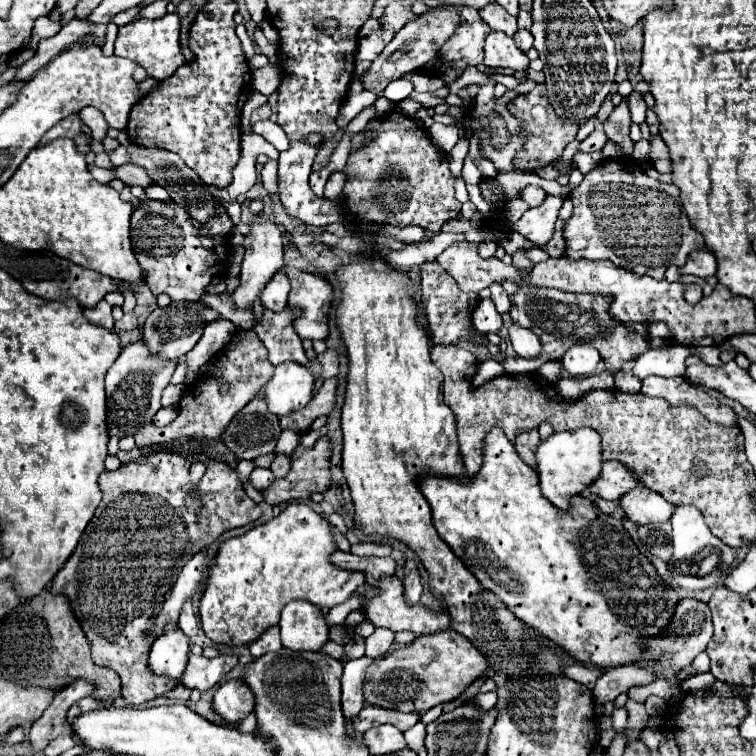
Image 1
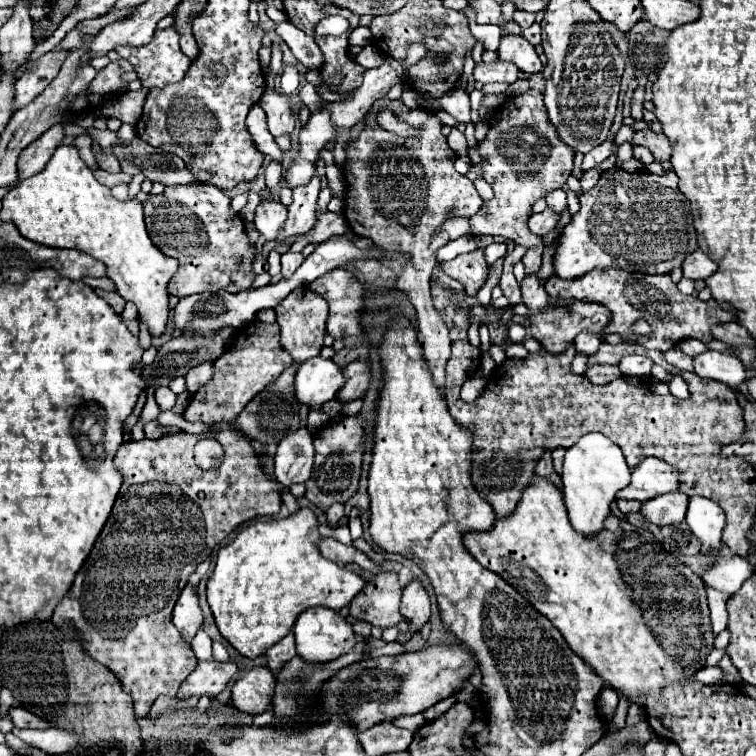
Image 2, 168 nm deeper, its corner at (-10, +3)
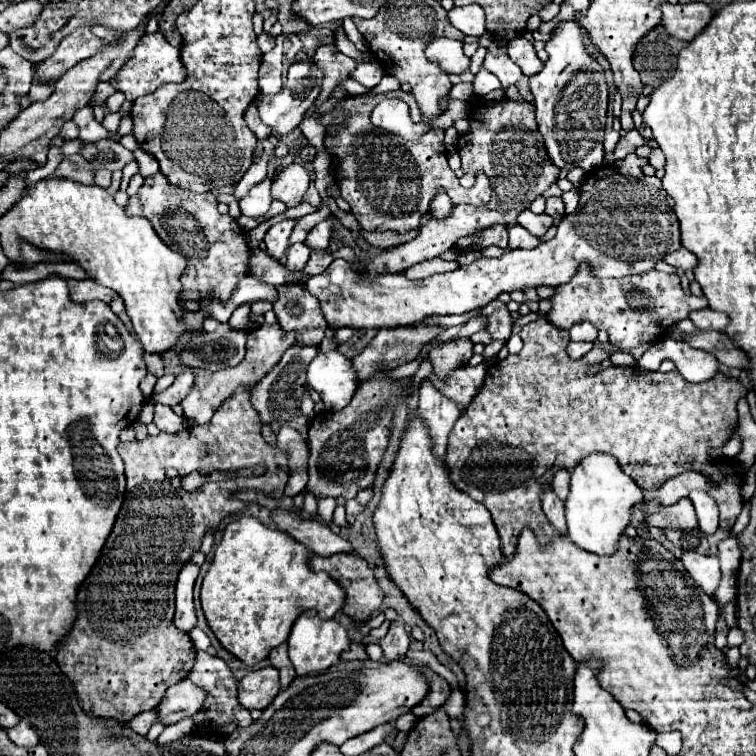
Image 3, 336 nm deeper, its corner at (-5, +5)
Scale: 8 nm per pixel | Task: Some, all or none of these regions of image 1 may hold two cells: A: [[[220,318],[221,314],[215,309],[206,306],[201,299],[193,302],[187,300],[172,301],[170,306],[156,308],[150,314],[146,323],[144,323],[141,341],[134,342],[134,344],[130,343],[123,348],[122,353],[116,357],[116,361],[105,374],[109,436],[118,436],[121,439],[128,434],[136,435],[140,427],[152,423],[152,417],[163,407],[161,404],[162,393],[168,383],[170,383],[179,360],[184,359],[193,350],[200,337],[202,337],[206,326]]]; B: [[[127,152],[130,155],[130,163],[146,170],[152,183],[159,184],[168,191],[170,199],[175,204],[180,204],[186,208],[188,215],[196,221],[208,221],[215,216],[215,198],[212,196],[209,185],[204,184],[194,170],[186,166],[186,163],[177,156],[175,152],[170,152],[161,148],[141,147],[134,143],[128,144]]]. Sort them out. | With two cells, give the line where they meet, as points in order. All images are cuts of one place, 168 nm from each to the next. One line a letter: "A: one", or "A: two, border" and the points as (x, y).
A: two, border (141, 341), (151, 351), (163, 358), (178, 361)
B: one

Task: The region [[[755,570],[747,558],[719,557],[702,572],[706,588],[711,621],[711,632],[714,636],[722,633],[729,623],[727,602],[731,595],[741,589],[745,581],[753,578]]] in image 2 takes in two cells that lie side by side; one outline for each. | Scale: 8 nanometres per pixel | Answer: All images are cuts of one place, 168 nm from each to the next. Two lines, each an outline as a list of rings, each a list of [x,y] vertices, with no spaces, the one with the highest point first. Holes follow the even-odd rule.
[[[719,557],[705,571],[702,572],[705,586],[713,587],[718,592],[734,595],[745,581],[753,578],[755,570],[747,558]]]
[[[707,586],[705,591],[707,593],[711,632],[714,636],[717,636],[728,626],[729,616],[727,612],[727,602],[731,595],[718,592],[710,586]]]

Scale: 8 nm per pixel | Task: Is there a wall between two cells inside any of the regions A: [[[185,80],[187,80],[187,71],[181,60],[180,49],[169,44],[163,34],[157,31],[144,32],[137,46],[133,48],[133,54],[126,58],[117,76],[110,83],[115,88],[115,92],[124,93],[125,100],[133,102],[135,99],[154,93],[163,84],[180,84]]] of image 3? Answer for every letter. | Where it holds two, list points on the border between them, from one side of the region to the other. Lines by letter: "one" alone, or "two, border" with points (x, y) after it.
A: one

